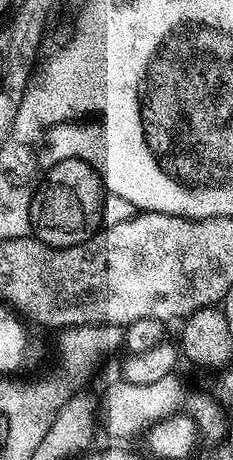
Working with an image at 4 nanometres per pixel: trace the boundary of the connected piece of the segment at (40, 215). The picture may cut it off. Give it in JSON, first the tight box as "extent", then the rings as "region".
{"extent":[26,158,101,246],"region":[[[77,158],[54,164],[43,175],[26,210],[35,237],[47,246],[73,246],[84,242],[101,225],[100,194],[100,176],[90,164]]]}

